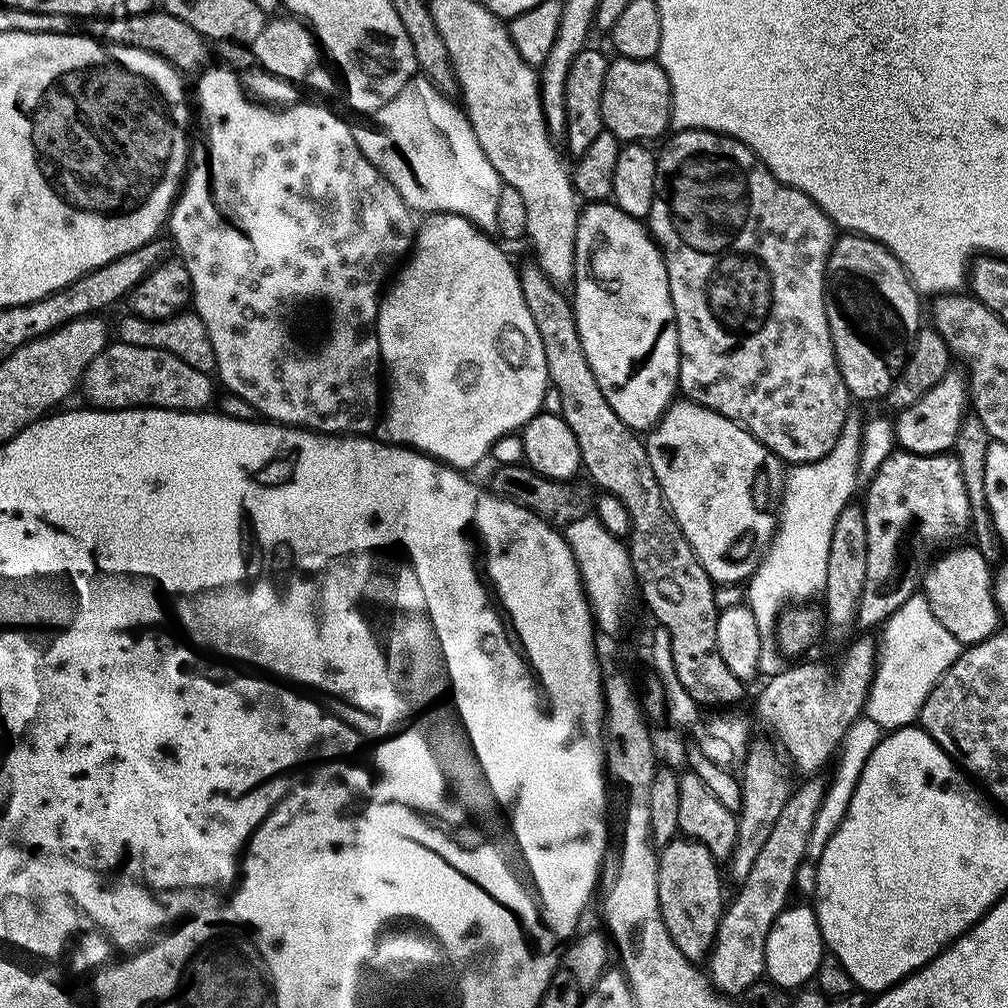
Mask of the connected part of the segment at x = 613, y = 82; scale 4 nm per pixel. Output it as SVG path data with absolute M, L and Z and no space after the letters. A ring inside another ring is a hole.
M616 56L608 65L606 82L602 88L602 118L605 129L613 132L621 142L653 142L660 135L663 137L672 124L672 87L663 66L656 60Z

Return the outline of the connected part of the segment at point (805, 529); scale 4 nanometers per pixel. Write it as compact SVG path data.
M849 414L844 423L844 429L842 434L838 438L838 442L834 446L834 450L830 450L830 454L826 454L826 458L822 458L818 462L810 462L809 464L798 464L789 467L786 472L786 479L782 485L782 509L784 508L784 513L781 511L778 516L778 523L776 526L776 535L772 538L772 545L769 546L767 552L764 553L762 562L756 567L756 573L753 574L749 580L746 581L746 605L749 610L754 614L754 619L758 624L758 634L764 642L771 641L776 634L776 625L782 615L782 613L795 600L808 600L811 596L819 597L824 591L826 586L826 558L830 554L830 534L834 534L834 522L838 522L838 514L842 514L842 510L846 505L853 503L854 497L852 496L856 492L856 479L862 476L860 471L860 434L862 431L862 420L856 417L856 414Z

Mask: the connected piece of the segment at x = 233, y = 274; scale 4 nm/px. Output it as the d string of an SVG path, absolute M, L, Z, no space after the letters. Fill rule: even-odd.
M205 67L195 77L194 112L198 117L198 132L200 128L204 135L204 156L197 160L195 157L191 161L180 195L176 197L172 213L168 216L166 228L172 231L171 243L180 250L179 259L190 274L194 311L202 318L210 334L210 342L214 342L218 380L220 376L227 391L246 398L246 402L250 402L250 406L254 406L261 417L277 424L329 434L371 433L371 428L373 431L377 427L382 415L382 380L376 377L382 372L376 337L376 311L380 309L388 271L396 263L399 265L413 247L418 227L417 221L412 221L414 213L400 197L398 190L394 190L392 183L364 157L352 133L351 123L347 124L342 117L323 108L320 102L297 102L277 108L257 102L246 91L238 72L236 76L232 68L212 67Z

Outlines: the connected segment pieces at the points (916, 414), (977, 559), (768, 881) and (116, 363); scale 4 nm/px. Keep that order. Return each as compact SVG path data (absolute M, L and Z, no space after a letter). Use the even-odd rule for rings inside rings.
M949 370L935 386L926 390L926 394L922 394L922 398L918 398L918 402L895 413L896 444L903 451L923 456L951 453L956 447L958 430L969 408L970 393L965 373Z
M952 546L947 549L948 552L945 556L940 556L932 564L932 569L925 571L922 576L922 595L925 600L928 601L928 609L934 614L934 618L938 622L942 622L942 626L946 626L946 630L950 630L950 634L954 639L960 643L961 646L967 646L969 644L977 644L982 642L986 638L990 638L996 631L1001 627L1000 622L1002 622L1002 615L998 604L996 603L995 594L993 592L994 587L994 568L993 565L988 561L988 559L983 556L979 548L975 546L969 546L969 548L956 548L960 546Z
M816 778L805 780L808 780L805 784L793 787L786 806L782 806L782 814L778 814L766 843L762 845L762 851L758 858L754 858L754 866L750 866L750 874L739 885L740 893L733 898L732 905L727 905L720 918L715 944L706 960L706 972L721 993L747 993L748 987L765 975L767 935L780 912L790 904L788 895L793 895L798 866L808 856L810 830L814 830L814 818L824 797L823 783L819 784Z
M123 342L109 343L107 348L86 366L82 392L89 405L115 410L118 408L174 408L177 412L202 412L212 400L209 373L194 370L182 358L166 350Z

